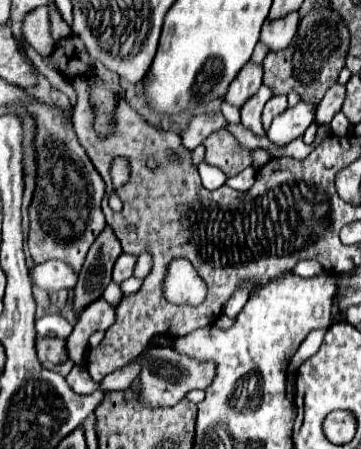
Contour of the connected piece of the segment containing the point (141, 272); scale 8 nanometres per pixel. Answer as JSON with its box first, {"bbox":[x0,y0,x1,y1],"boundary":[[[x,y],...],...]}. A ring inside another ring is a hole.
{"bbox":[135,254,151,278],"boundary":[[[141,254],[137,258],[137,268],[135,268],[135,276],[137,278],[145,278],[151,272],[151,254]]]}

